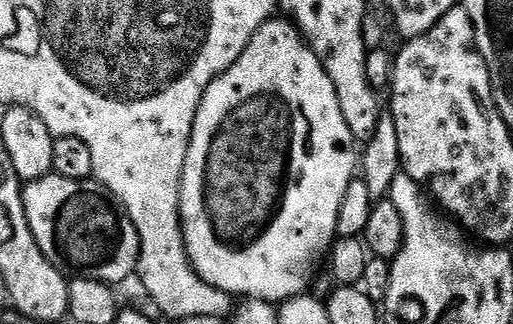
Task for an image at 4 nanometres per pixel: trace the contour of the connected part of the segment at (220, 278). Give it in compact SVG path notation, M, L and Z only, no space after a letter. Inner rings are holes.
M271 17L267 19L266 24L258 28L258 32L251 35L248 45L244 49L244 53L240 53L240 57L235 59L231 67L226 68L226 72L217 75L208 85L208 89L204 93L204 97L198 106L198 112L194 118L192 125L192 137L188 145L188 153L184 161L184 169L182 170L182 184L178 190L178 218L182 229L182 237L186 246L186 253L190 258L190 264L196 269L196 273L208 285L212 285L218 291L226 291L231 297L245 297L247 300L260 299L271 305L277 304L284 299L291 299L293 295L303 294L307 290L306 287L310 283L310 278L314 275L314 266L318 263L318 258L325 256L330 250L330 244L336 238L336 217L340 213L340 201L344 199L344 193L348 191L348 185L356 177L356 140L352 129L348 129L348 121L344 121L344 113L340 113L340 101L336 97L336 89L332 85L332 81L328 77L328 73L324 69L324 65L316 57L316 53L312 53L312 49L306 44L305 39L298 33L297 27L285 17Z

